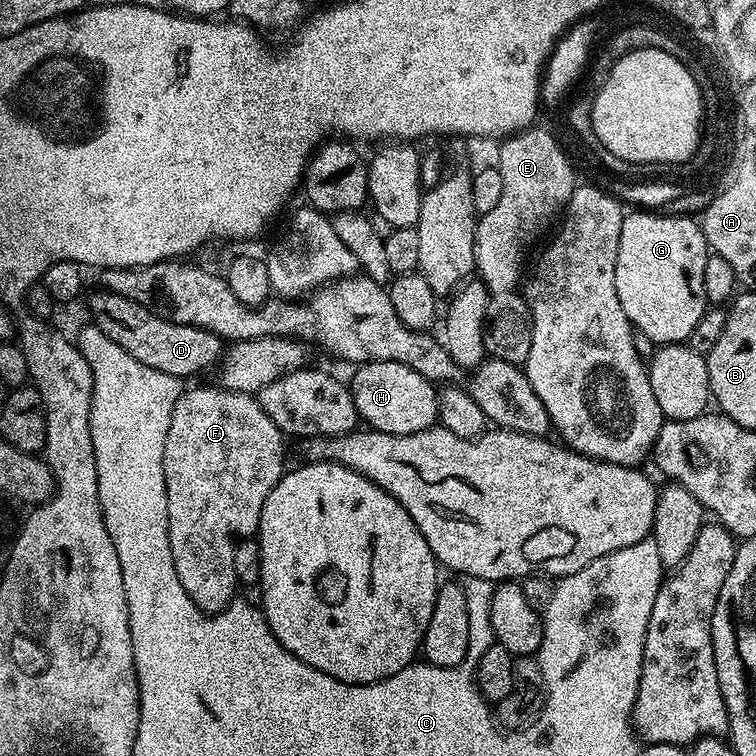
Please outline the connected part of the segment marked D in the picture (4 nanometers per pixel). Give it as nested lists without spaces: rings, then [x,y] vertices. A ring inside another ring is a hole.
[[[103,290],[96,293],[88,300],[88,312],[92,315],[91,323],[110,342],[118,342],[126,354],[138,358],[146,366],[154,370],[162,370],[162,374],[179,376],[196,376],[207,368],[215,369],[221,363],[222,353],[225,351],[225,341],[213,332],[202,330],[198,326],[175,324],[142,306],[138,302],[130,302],[130,298],[122,298],[122,294],[114,294]]]

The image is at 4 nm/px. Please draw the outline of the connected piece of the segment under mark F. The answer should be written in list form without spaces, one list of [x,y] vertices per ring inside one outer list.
[[[219,386],[192,388],[189,392],[187,389],[181,391],[170,414],[170,430],[166,434],[162,458],[170,554],[174,558],[174,570],[178,574],[178,582],[182,582],[182,590],[186,590],[186,594],[190,594],[193,602],[206,614],[222,611],[237,595],[234,574],[237,538],[257,535],[262,506],[286,471],[284,443],[284,433],[270,422],[259,399],[246,392],[231,392]]]

